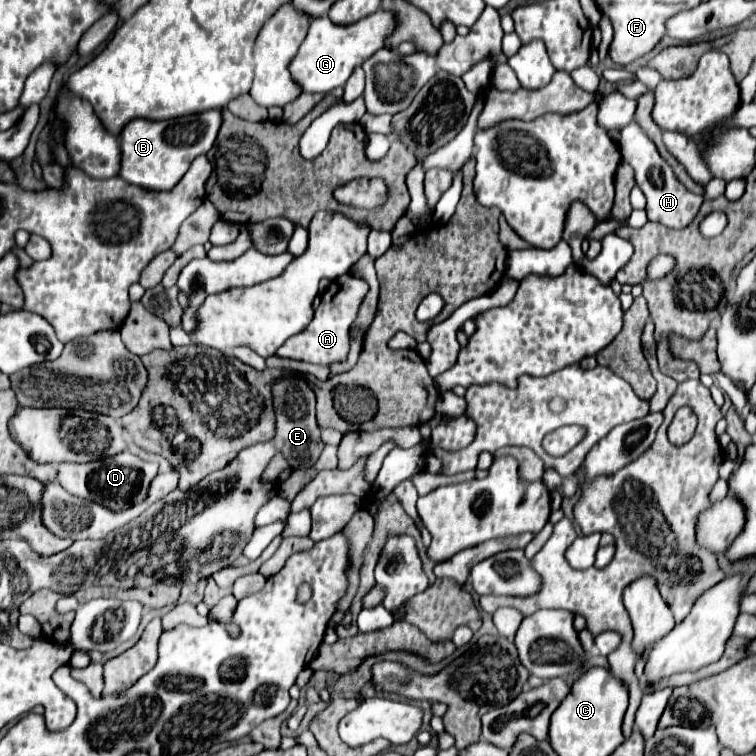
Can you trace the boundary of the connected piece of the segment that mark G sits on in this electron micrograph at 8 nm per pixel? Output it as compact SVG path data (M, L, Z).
M378 9L376 13L352 25L336 25L328 19L328 15L312 19L308 35L290 65L294 81L300 83L302 91L306 93L330 93L332 89L342 87L352 75L354 67L362 65L366 59L370 59L376 51L380 51L386 45L388 37L396 31L396 27L396 13L384 9Z

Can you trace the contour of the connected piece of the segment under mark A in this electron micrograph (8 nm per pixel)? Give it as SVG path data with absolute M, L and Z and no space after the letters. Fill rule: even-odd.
M350 273L336 277L330 283L330 287L324 291L322 301L320 301L310 325L306 329L302 329L300 333L296 333L294 337L290 337L278 349L278 355L290 357L290 359L302 359L302 361L310 361L310 363L320 363L320 365L332 365L334 361L346 359L348 341L350 341L348 331L350 331L350 325L354 323L354 319L358 315L358 307L360 307L366 293L368 293L366 281L362 281Z

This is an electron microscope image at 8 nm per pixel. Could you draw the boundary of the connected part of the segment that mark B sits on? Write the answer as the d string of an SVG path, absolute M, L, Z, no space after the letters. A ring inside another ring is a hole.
M204 111L198 115L186 115L186 117L176 117L176 119L166 119L166 121L148 121L148 119L132 119L124 125L120 131L120 151L122 151L122 161L120 161L120 171L118 177L124 181L144 187L144 189L156 189L156 191L168 191L172 189L182 175L188 171L190 163L198 157L208 153L208 149L216 141L216 133L220 129L220 111Z

